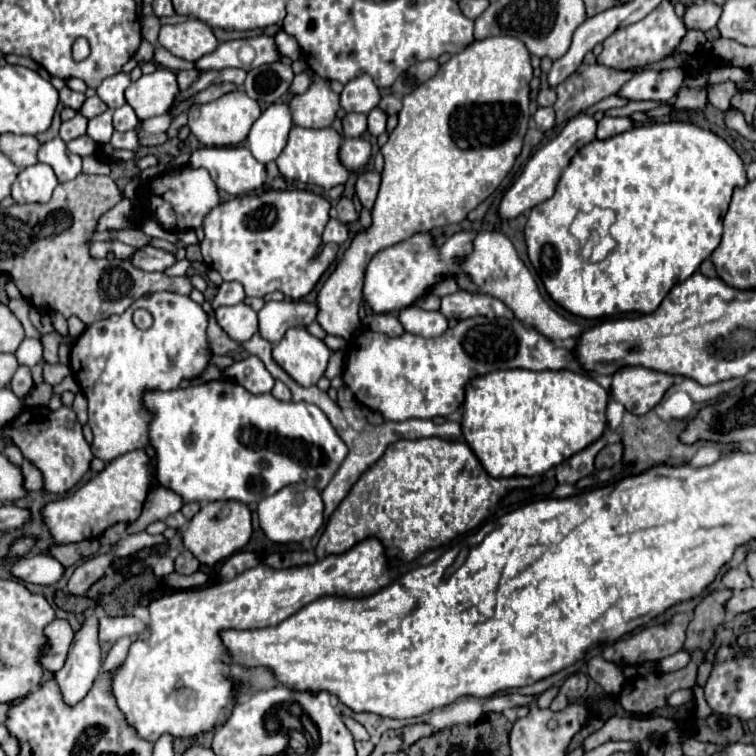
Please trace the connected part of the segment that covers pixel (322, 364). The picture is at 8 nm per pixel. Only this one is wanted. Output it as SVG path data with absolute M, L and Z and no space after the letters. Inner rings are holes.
M290 328L274 346L274 360L304 386L316 384L328 366L332 350L306 328Z

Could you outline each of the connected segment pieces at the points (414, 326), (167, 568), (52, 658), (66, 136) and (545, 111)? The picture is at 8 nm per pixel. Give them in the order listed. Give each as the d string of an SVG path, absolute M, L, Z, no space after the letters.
M418 306L400 310L398 318L406 332L420 334L420 336L440 336L448 328L448 320L440 312L428 312Z
M167 555L160 556L158 562L153 567L153 573L158 578L164 578L170 572L174 572L174 560Z
M54 620L46 630L48 636L48 646L40 658L42 666L46 670L60 670L66 656L68 656L68 648L72 644L72 628L68 626L66 620Z
M78 112L72 120L62 122L62 126L60 126L60 138L64 142L70 142L70 140L74 140L78 136L84 136L86 134L86 124L88 124L88 118L80 116L80 112Z
M538 108L538 112L534 114L534 120L536 120L538 130L550 130L556 124L552 108Z

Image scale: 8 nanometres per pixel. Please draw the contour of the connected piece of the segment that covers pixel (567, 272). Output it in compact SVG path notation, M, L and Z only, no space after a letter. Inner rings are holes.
M666 122L666 124L648 124L648 126L638 126L638 128L632 128L628 132L622 132L618 136L612 136L608 140L592 140L590 144L582 146L574 158L570 160L570 164L564 168L564 172L560 174L560 180L556 184L556 192L552 198L544 200L542 204L534 206L530 216L528 216L528 222L526 222L526 230L524 230L524 236L526 236L526 246L528 246L528 258L530 262L534 264L538 276L542 278L548 294L552 296L554 302L558 302L564 310L568 310L570 314L576 314L576 316L584 316L584 318L604 318L604 316L614 316L614 314L622 314L622 312L642 312L642 314L648 314L648 312L654 312L660 302L664 300L664 296L670 292L670 288L678 282L684 282L688 276L692 276L698 266L710 258L710 254L718 248L720 240L722 240L722 216L726 214L728 210L728 204L730 204L730 198L732 198L732 192L734 188L738 186L746 186L748 184L748 178L746 178L746 168L744 168L744 162L742 158L730 148L730 144L716 136L714 132L710 130L704 130L704 128L698 128L696 124L686 124L686 122ZM594 206L600 206L600 208L612 208L616 212L616 222L610 230L610 236L616 240L616 248L602 260L602 262L588 262L588 256L590 254L578 254L578 242L570 236L568 228L574 220L574 216L580 212L580 210L592 210Z

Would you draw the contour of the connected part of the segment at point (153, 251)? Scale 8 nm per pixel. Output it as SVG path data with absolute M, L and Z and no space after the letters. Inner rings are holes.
M144 244L142 248L138 248L134 252L134 266L146 270L146 272L154 272L154 270L166 270L172 264L176 264L176 254L162 250L162 248L154 248L150 244Z

